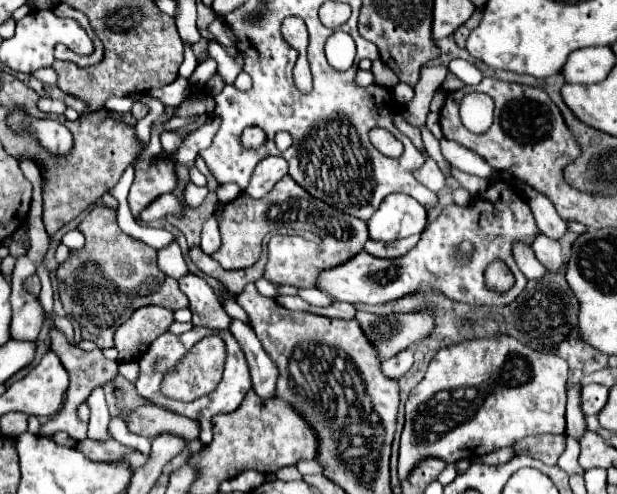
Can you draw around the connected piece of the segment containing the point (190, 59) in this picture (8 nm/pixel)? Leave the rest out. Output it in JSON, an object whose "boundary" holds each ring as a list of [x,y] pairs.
{"boundary":[[[185,44],[185,60],[183,60],[181,68],[179,68],[179,76],[183,76],[183,78],[189,78],[189,76],[193,74],[195,66],[197,66],[197,60],[195,60],[193,48],[191,48],[191,44]]]}

